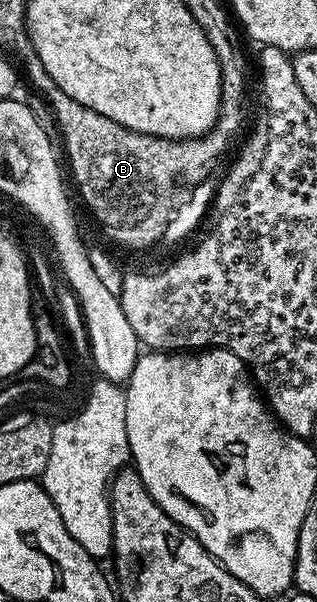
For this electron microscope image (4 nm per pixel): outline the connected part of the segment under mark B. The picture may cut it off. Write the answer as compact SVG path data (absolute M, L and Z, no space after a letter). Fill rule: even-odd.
M227 28L223 36L210 37L223 79L221 115L215 127L206 135L189 137L185 140L169 140L155 135L143 135L117 122L107 124L109 118L105 118L105 114L97 114L97 110L89 110L73 102L73 98L69 98L65 90L61 90L57 82L49 78L45 66L41 66L41 58L37 58L37 50L33 50L30 42L24 43L18 49L17 57L19 56L20 60L18 63L25 69L25 76L31 88L45 97L53 113L54 123L58 127L63 127L63 140L67 143L67 156L73 178L78 184L79 194L101 224L104 232L113 241L129 248L147 248L165 236L169 240L181 240L198 226L206 210L208 213L214 199L214 187L206 185L219 160L226 154L227 143L242 130L243 119L247 116L247 56L239 45L240 33L236 32Z

